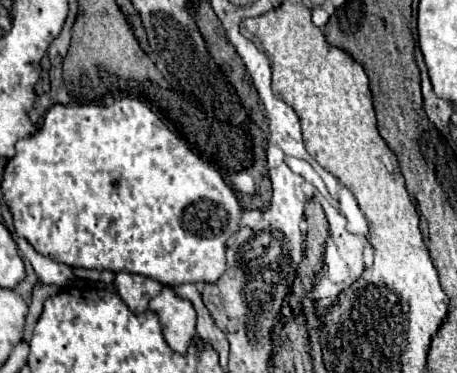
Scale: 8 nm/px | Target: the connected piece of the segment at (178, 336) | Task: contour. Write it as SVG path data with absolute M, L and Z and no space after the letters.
M163 286L161 292L155 298L151 298L149 308L157 312L169 346L175 352L185 352L191 338L195 336L197 314L193 304L177 296L177 292L171 286Z

